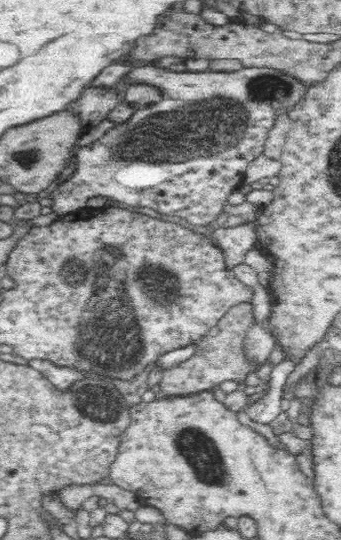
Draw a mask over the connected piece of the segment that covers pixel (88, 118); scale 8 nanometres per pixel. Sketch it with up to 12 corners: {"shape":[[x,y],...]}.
{"shape":[[88,86],[66,111],[88,130],[120,101],[114,87]]}

